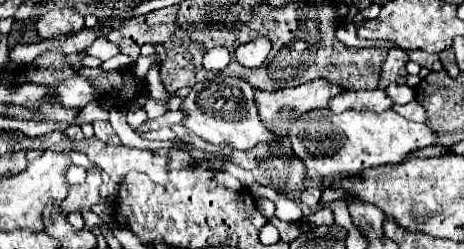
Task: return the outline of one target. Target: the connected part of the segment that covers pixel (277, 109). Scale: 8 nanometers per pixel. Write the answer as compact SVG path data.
M310 80L310 82L306 82L302 86L296 86L296 88L282 88L282 90L274 90L274 92L256 90L254 100L256 100L256 108L260 112L262 124L270 132L274 132L280 138L284 138L290 132L292 120L298 120L298 116L302 116L304 112L310 112L310 110L316 110L316 108L326 108L330 98L340 94L340 92L342 92L342 88L336 86L336 84L330 84L326 80Z

